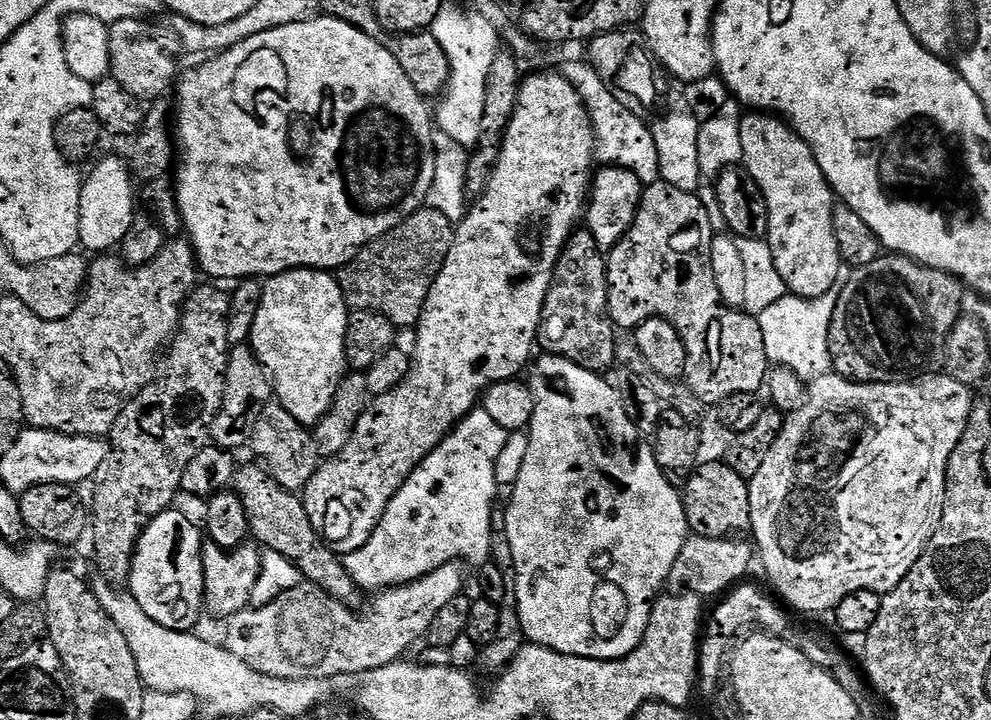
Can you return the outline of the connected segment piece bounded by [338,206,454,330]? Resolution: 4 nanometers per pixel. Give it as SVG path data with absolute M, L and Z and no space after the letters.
M425 206L394 226L394 230L382 234L382 238L371 240L349 264L338 270L340 289L349 309L382 314L400 330L411 324L419 325L430 286L434 286L446 254L450 254L453 231L446 214Z

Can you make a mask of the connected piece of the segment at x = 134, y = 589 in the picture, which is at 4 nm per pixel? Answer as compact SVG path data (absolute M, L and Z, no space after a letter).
M176 511L158 514L140 536L132 563L130 591L138 606L142 606L158 626L192 632L200 620L200 608L202 612L205 607L202 532L197 521L195 524L186 513Z

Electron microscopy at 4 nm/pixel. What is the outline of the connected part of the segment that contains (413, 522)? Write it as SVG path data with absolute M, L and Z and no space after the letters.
M474 410L466 419L460 421L452 433L421 462L406 478L406 482L396 491L382 522L374 534L356 552L347 553L348 573L356 579L361 589L376 588L387 590L412 580L421 580L434 570L453 562L467 562L473 566L489 563L492 555L492 514L496 500L496 475L494 466L502 446L506 446L508 432L482 410Z

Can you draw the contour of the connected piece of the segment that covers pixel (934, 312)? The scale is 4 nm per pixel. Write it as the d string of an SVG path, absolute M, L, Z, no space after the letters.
M881 254L877 260L869 264L861 264L851 273L851 276L839 289L836 304L833 306L833 320L829 328L829 352L832 355L831 371L838 376L844 376L848 380L855 380L861 384L907 384L924 379L926 376L935 376L943 369L944 351L946 342L954 330L956 321L961 319L964 308L964 292L966 288L961 281L949 272L943 272L937 268L927 268L924 264L918 264L908 256L899 254Z

